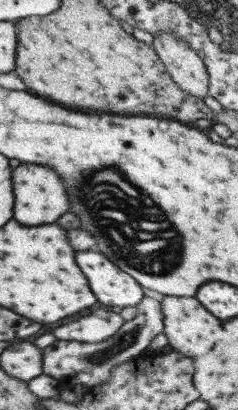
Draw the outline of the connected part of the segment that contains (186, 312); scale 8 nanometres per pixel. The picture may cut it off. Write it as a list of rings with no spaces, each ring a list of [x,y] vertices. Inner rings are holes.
[[[165,296],[161,300],[161,310],[163,310],[163,322],[165,322],[165,336],[169,340],[169,345],[173,346],[177,352],[189,356],[189,358],[197,358],[203,356],[205,352],[209,352],[209,348],[213,348],[213,344],[219,340],[221,336],[221,320],[211,316],[201,302],[197,302],[195,298],[177,298],[177,296]]]

